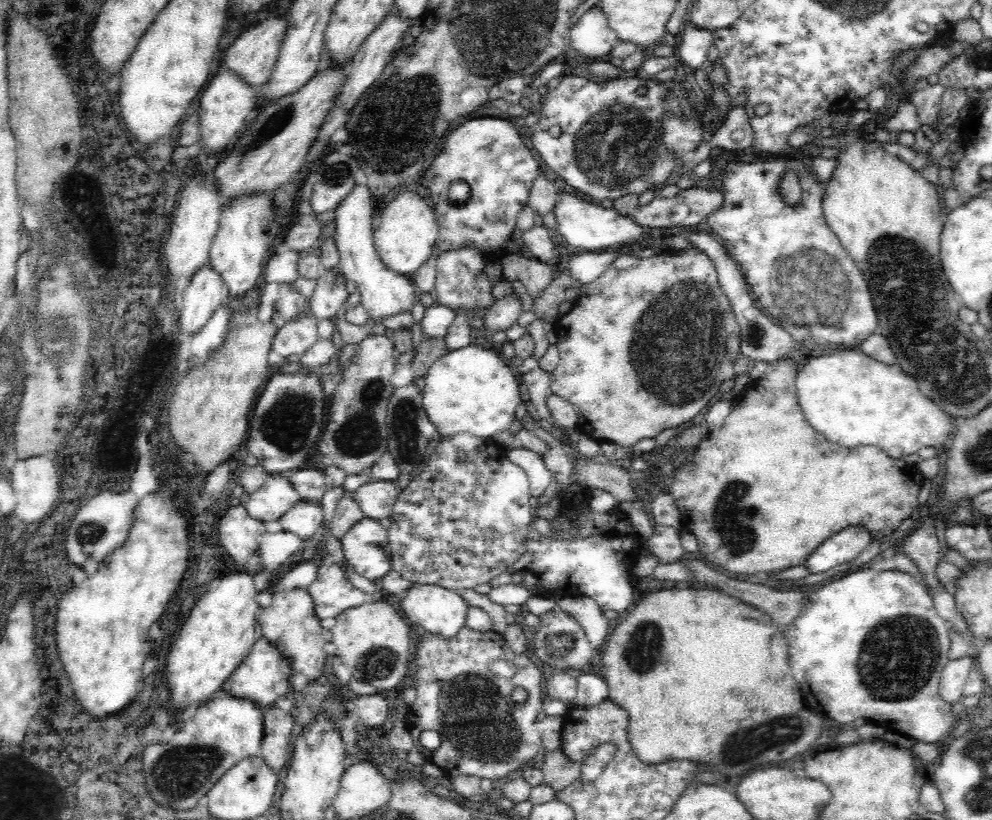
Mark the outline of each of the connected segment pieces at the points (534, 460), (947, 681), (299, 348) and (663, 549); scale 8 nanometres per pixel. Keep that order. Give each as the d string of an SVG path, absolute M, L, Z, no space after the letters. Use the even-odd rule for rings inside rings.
M516 444L513 449L507 451L506 458L526 473L532 497L539 499L545 494L552 473L541 455Z
M968 655L948 661L941 672L941 682L938 688L939 695L944 702L954 704L954 702L958 702L964 697L963 688L974 665L975 660Z
M312 315L310 318L308 316L300 316L300 318L296 318L296 320L292 320L292 322L288 322L285 326L278 328L277 333L275 334L273 340L274 352L280 354L282 358L287 359L292 354L296 354L300 356L304 354L308 348L310 348L317 340L316 331L317 319Z
M654 524L652 536L645 541L660 563L681 561L685 551L677 528Z

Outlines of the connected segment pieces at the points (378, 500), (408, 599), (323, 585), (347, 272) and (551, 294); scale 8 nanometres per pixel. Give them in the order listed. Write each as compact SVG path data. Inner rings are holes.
M374 481L360 486L352 499L362 510L363 517L379 522L390 519L398 496L393 481Z
M412 584L406 594L393 599L396 607L399 607L404 618L422 628L422 632L431 633L440 637L450 638L456 636L462 626L465 626L466 612L469 604L459 592L451 591L436 585Z
M326 562L317 568L314 582L307 588L318 620L335 618L349 608L356 608L371 597L354 587L340 566Z
M354 184L344 200L334 210L334 245L338 249L338 269L344 275L344 279L354 282L355 290L360 293L360 304L368 315L368 320L382 324L381 319L410 312L414 304L419 300L417 288L411 282L410 277L398 275L386 269L386 265L378 259L374 252L374 237L372 218L377 213L371 196L371 190L367 185Z
M558 266L550 284L538 298L533 299L531 311L535 313L536 320L544 322L549 329L553 328L560 317L558 306L564 301L576 300L580 293L580 283L568 275L568 269Z

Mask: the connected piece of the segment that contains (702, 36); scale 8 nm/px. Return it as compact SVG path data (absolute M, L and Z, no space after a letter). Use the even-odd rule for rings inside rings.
M688 24L682 34L682 42L676 45L676 57L680 64L685 64L691 69L696 70L706 62L708 49L714 44L714 37L711 31L697 28L695 25Z

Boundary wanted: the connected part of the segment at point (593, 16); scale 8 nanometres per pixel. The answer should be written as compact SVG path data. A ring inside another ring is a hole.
M600 4L594 5L576 22L568 33L572 49L588 58L597 58L610 53L620 41L609 28Z

